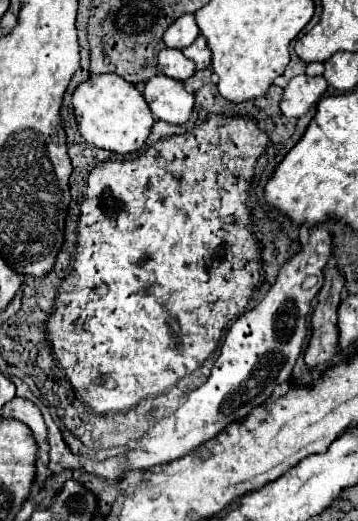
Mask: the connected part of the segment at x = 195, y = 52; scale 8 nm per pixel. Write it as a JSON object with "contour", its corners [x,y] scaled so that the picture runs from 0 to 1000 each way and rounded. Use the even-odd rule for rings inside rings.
{"contour":[[[556,67],[556,75],[539,86],[511,94],[511,102],[550,125],[550,132],[578,132],[589,121],[589,98],[584,98],[578,75],[567,67]]]}

